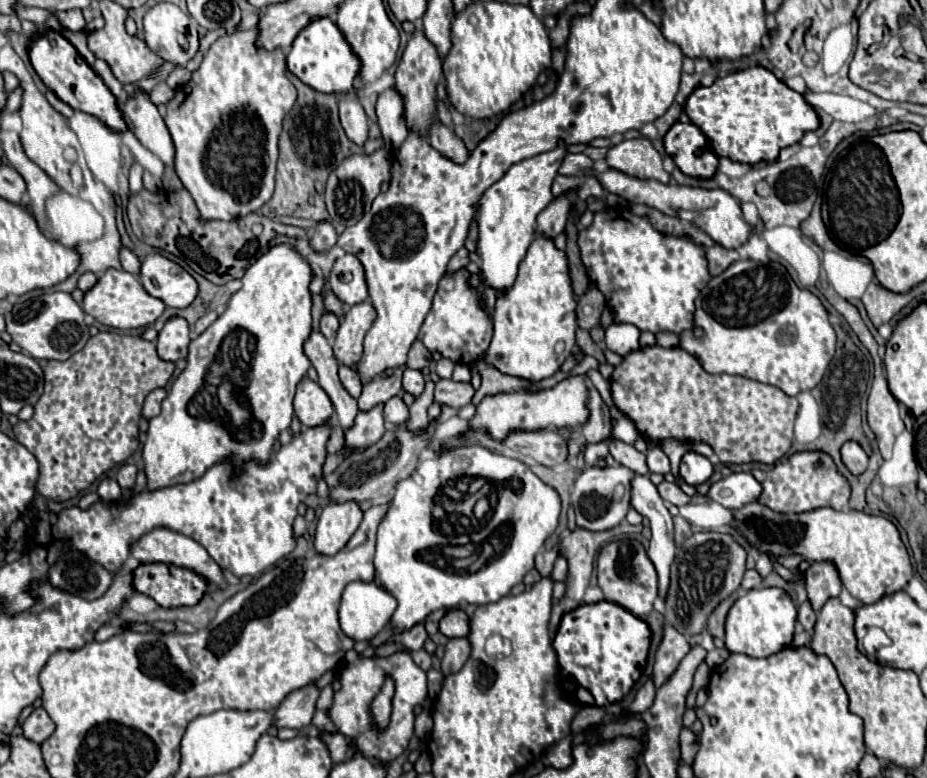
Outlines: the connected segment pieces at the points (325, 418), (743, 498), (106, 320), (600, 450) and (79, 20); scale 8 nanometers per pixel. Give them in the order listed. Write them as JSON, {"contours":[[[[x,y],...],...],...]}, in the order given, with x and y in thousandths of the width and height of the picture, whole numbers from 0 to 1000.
{"contours":[[[[328,486],[317,512],[317,532],[332,550],[354,548],[360,535],[360,522],[354,506],[334,486]]],[[[796,607],[768,622],[764,640],[783,653],[800,653],[803,648],[816,645],[820,635],[822,622],[809,607]]],[[[117,347],[106,360],[106,365],[91,378],[88,396],[93,404],[101,406],[112,419],[127,422],[127,424],[142,424],[142,422],[164,419],[177,401],[179,391],[173,383],[162,380],[147,355],[142,355],[134,347]]],[[[636,571],[630,578],[630,591],[634,599],[645,599],[647,591],[656,586],[656,571]]],[[[86,13],[60,15],[60,23],[63,23],[65,33],[71,39],[91,39],[91,21]]]]}

